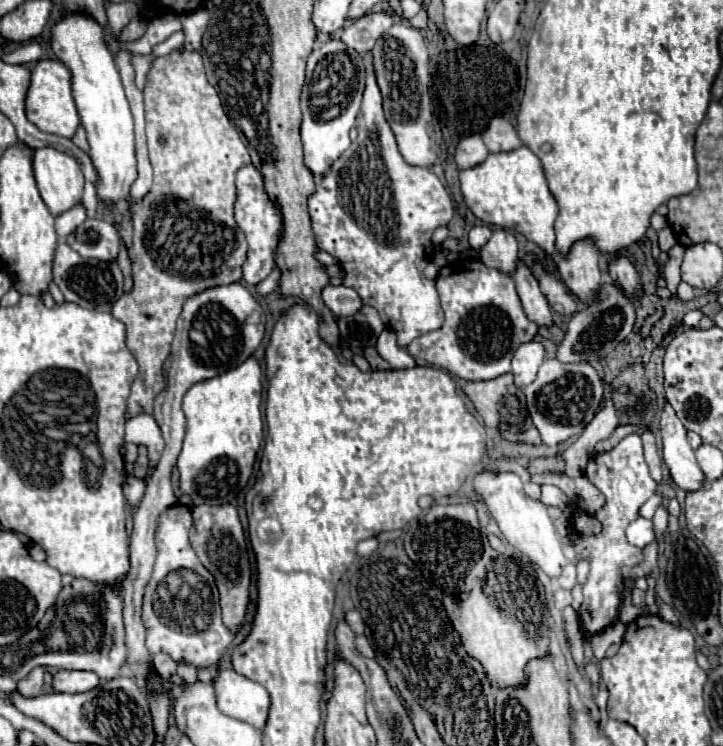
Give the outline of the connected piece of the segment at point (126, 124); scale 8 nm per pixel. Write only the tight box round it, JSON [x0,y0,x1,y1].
[50,13,136,203]

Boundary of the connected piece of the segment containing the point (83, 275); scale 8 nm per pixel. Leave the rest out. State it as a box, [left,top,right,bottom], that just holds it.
[54,241,124,313]

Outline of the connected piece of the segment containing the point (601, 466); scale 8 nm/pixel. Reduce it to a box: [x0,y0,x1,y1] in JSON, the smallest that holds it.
[572,435,656,635]

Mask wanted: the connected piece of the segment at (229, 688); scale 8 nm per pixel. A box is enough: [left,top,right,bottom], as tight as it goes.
[212,669,268,729]

